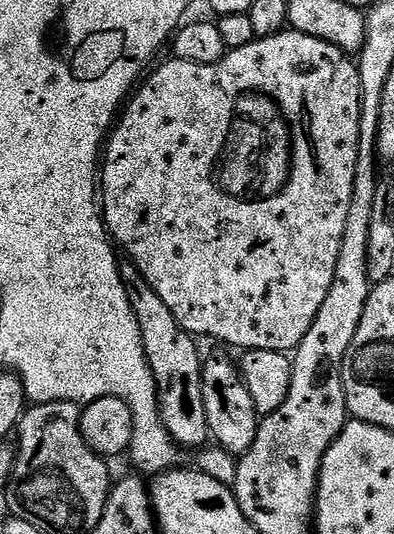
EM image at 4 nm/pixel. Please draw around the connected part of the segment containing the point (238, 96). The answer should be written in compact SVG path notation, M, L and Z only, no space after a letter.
M292 28L270 38L256 39L238 50L230 50L215 64L187 64L187 60L178 58L168 61L161 67L158 65L136 87L103 147L99 190L103 195L105 225L112 241L123 254L125 249L124 257L132 260L143 280L155 288L155 296L171 308L171 316L175 316L186 334L201 340L214 338L217 342L238 346L241 352L296 351L311 324L315 324L315 316L319 316L319 308L323 308L327 292L331 292L335 263L339 261L339 244L343 244L343 228L347 225L347 212L351 209L361 115L357 63L339 48Z

